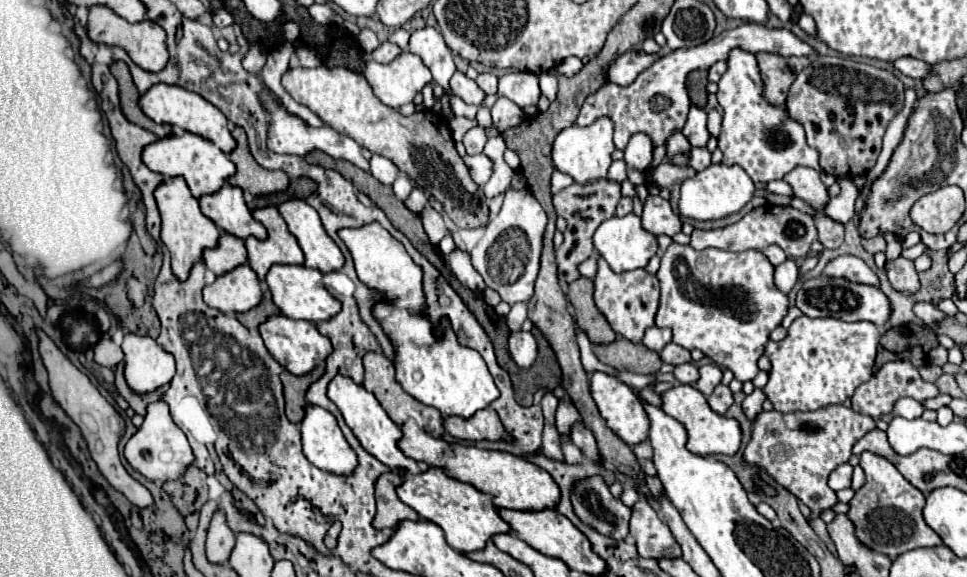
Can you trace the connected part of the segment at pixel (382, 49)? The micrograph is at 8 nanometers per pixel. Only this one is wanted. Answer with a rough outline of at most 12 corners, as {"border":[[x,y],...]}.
{"border":[[385,41],[371,53],[377,63],[391,63],[401,49]]}

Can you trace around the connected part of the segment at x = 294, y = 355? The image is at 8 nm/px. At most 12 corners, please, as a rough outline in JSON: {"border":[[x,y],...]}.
{"border":[[283,313],[259,325],[269,353],[293,375],[331,353],[311,321]]}

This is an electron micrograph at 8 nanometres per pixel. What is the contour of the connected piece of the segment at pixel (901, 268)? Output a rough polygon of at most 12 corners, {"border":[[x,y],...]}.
{"border":[[905,257],[885,263],[895,291],[917,293],[921,289],[913,261]]}

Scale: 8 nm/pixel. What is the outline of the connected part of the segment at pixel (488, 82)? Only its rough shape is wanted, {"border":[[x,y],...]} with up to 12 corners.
{"border":[[479,73],[475,83],[487,93],[497,93],[497,77]]}

